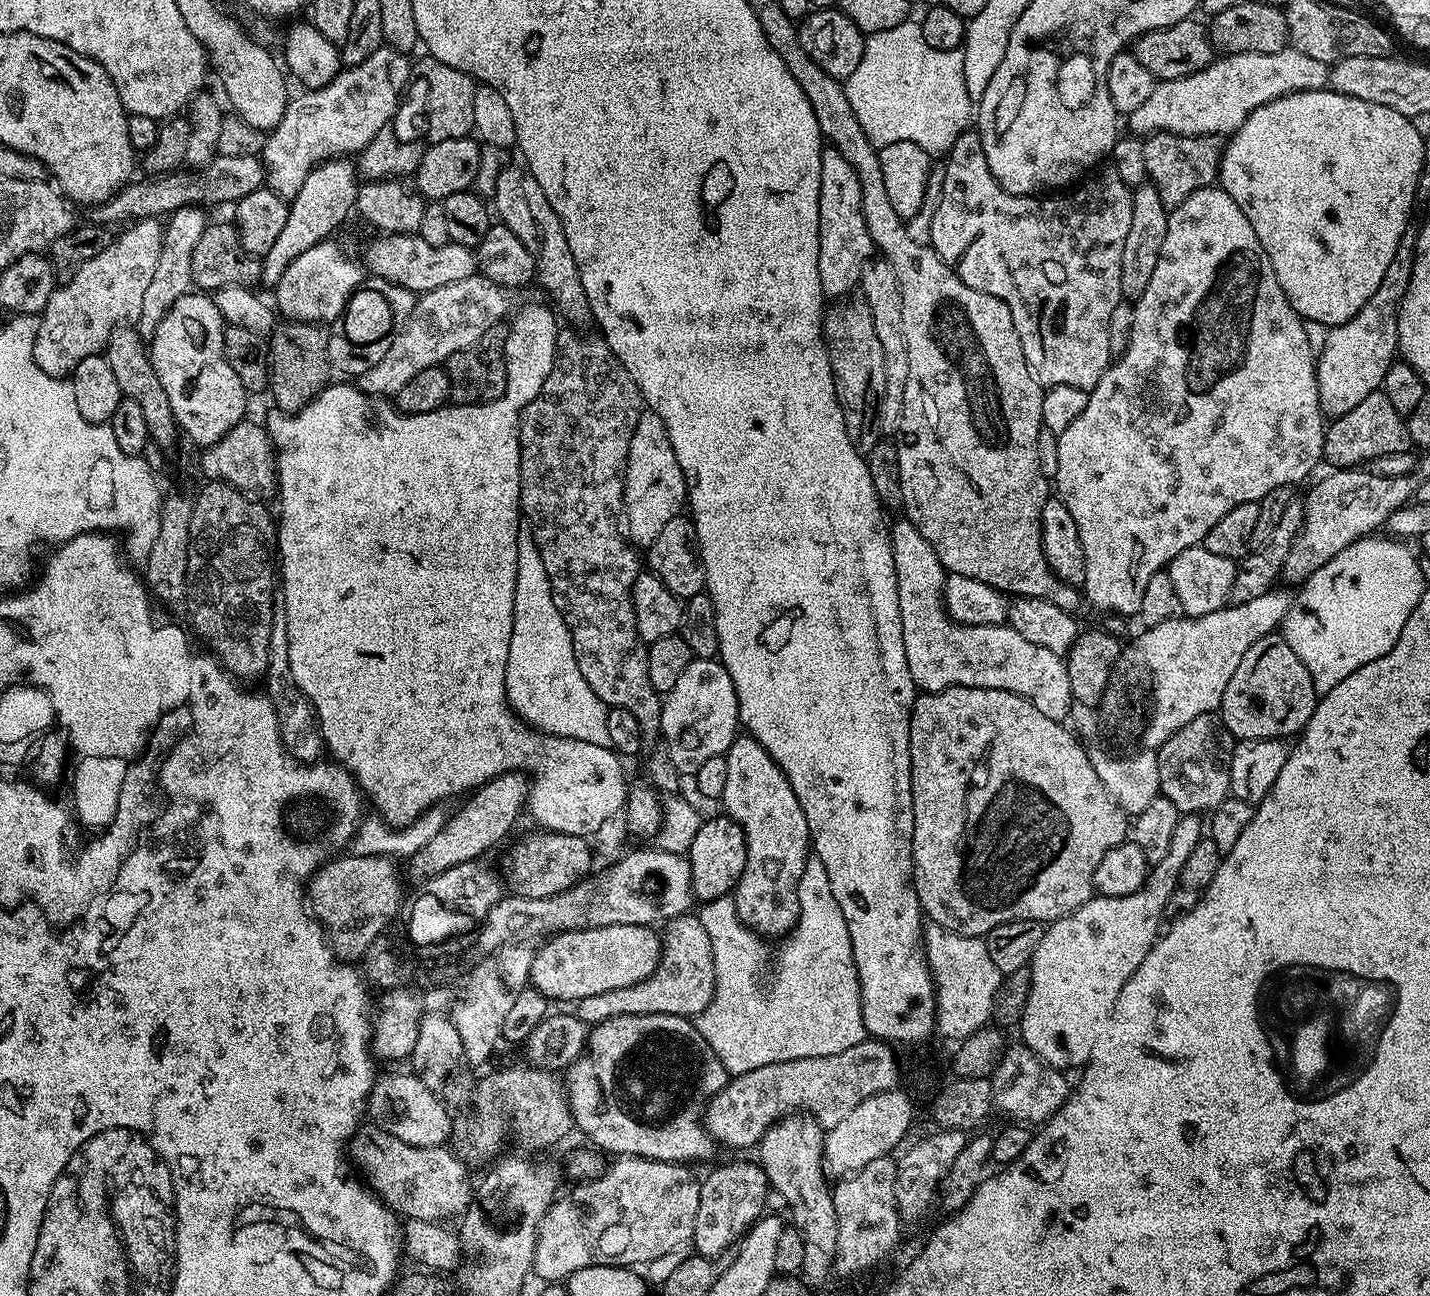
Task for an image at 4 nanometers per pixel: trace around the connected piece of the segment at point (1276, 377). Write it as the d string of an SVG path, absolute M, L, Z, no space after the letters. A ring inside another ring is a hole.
M1219 186L1194 190L1194 194L1190 194L1190 198L1186 198L1177 208L1169 211L1166 239L1162 241L1162 254L1158 254L1158 267L1154 270L1154 278L1150 278L1146 290L1141 294L1139 300L1135 301L1132 309L1132 325L1130 326L1126 350L1119 353L1109 363L1108 369L1102 374L1102 378L1098 378L1096 385L1088 392L1086 410L1082 410L1082 414L1078 414L1078 418L1074 418L1074 422L1070 422L1070 426L1066 426L1066 430L1062 430L1056 437L1058 470L1054 477L1054 492L1066 506L1066 510L1070 510L1071 516L1074 517L1074 526L1078 526L1078 538L1082 538L1082 554L1086 554L1086 578L1082 585L1082 592L1087 603L1089 600L1094 607L1101 608L1104 612L1117 612L1120 616L1135 617L1142 606L1142 594L1146 591L1146 582L1150 582L1150 578L1154 578L1156 572L1165 571L1172 559L1178 554L1182 554L1182 550L1197 547L1206 538L1206 534L1210 534L1210 529L1223 516L1230 514L1230 510L1234 510L1234 506L1255 504L1266 494L1270 494L1270 490L1274 490L1283 484L1296 486L1299 480L1306 479L1315 470L1316 463L1321 463L1324 460L1324 434L1326 431L1326 417L1320 411L1320 395L1318 394L1318 382L1316 381L1317 367L1318 360L1314 355L1314 345L1310 342L1310 338L1306 338L1304 333L1304 320L1290 306L1282 286L1278 286L1274 266L1270 266L1270 258L1258 242L1258 234L1254 234L1254 226L1250 226L1250 222L1246 222L1246 214L1242 214L1242 210L1238 210L1238 202L1234 202L1234 198L1230 198L1230 194L1226 194L1223 188Z

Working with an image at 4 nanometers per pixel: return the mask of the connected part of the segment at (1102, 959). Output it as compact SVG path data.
M1181 815L1178 826L1174 826L1174 835L1170 838L1170 850L1166 850L1166 858L1151 865L1142 888L1125 896L1093 895L1092 899L1078 906L1078 910L1060 920L1051 921L1045 927L1042 940L1038 942L1038 948L1032 955L1028 974L1030 994L1026 998L1026 1010L1018 1025L1019 1039L1039 1060L1043 1060L1051 1068L1061 1070L1080 1070L1088 1063L1098 1038L1112 1017L1118 994L1122 994L1122 986L1126 986L1130 974L1134 974L1134 970L1142 966L1146 954L1161 935L1160 924L1164 920L1168 896L1174 894L1180 882L1182 865L1194 851L1194 846L1198 846L1205 832L1205 821L1199 815Z

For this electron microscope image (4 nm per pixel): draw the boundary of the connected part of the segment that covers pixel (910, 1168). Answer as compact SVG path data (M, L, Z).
M953 1128L935 1130L924 1136L909 1152L901 1151L896 1160L896 1177L894 1178L894 1198L900 1212L901 1221L920 1220L928 1212L931 1204L938 1200L940 1180L950 1170L954 1158L958 1158L962 1146L966 1146L968 1136Z

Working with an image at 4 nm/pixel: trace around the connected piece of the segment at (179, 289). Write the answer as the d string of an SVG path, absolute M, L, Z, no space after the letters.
M185 206L171 213L163 225L164 237L162 238L162 250L158 254L158 267L154 270L154 278L150 278L150 286L146 290L146 295L142 297L138 331L144 338L153 336L158 322L166 318L170 306L174 306L178 298L188 295L193 287L190 260L194 258L194 246L198 246L198 238L202 238L204 229L210 223L209 217L204 217L204 212L205 209L200 206Z

